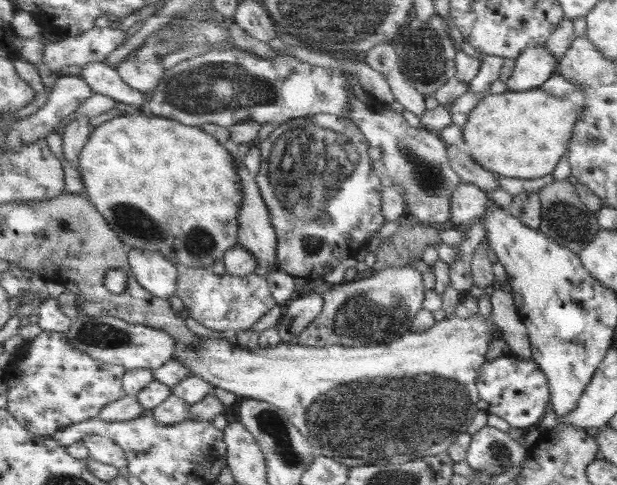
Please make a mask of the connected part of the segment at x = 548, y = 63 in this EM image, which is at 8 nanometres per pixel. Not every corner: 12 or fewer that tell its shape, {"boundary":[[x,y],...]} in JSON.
{"boundary":[[543,44],[514,59],[507,91],[540,88],[557,73],[557,60]]}

